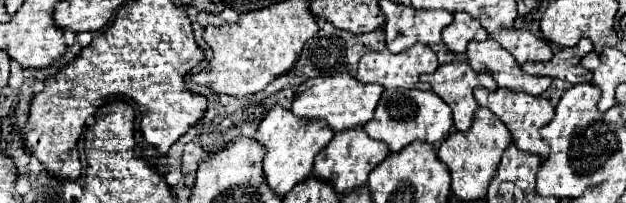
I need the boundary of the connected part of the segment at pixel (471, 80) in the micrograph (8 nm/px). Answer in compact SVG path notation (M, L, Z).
M448 63L440 65L436 73L422 77L432 85L432 91L444 99L444 103L452 109L456 131L466 133L472 125L478 103L474 101L474 87L484 87L488 91L496 91L496 81L490 75L480 75L468 67L468 63Z

